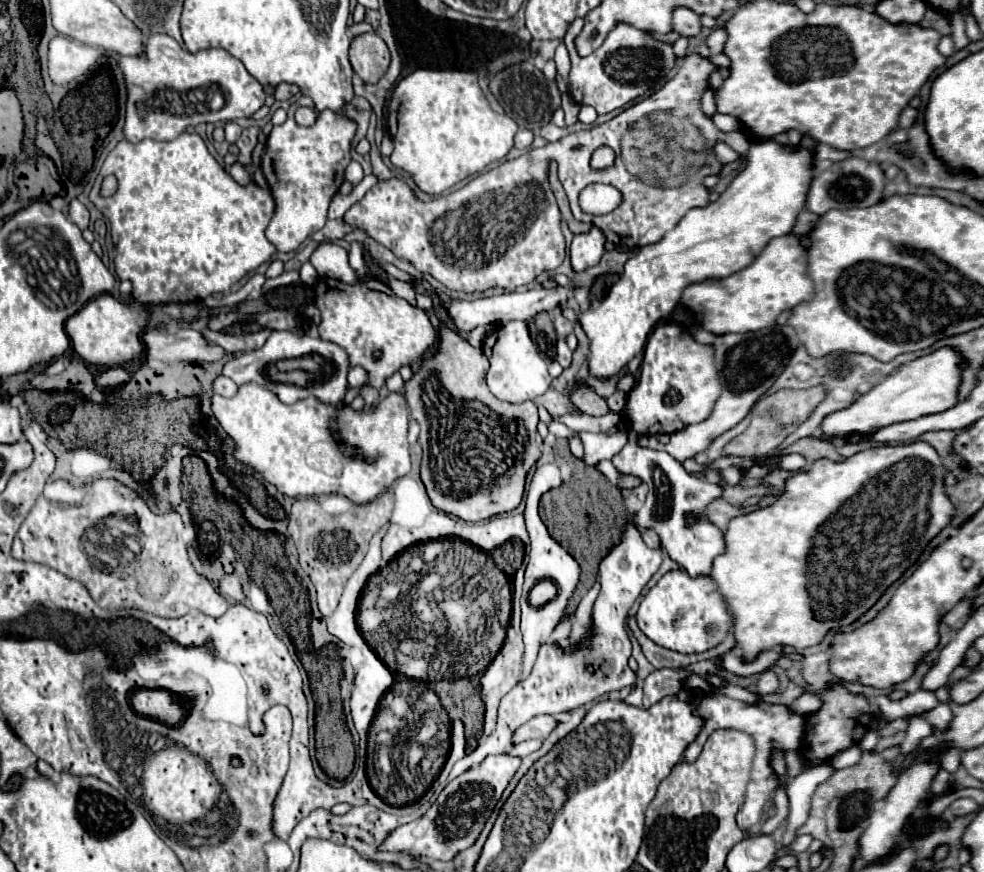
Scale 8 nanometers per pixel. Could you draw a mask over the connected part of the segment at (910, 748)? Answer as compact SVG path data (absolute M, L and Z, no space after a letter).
M911 715L909 717L909 725L905 731L905 741L901 743L901 755L899 759L905 759L909 753L913 753L915 749L921 747L921 741L929 735L933 735L935 729L927 719L921 719L919 715Z

